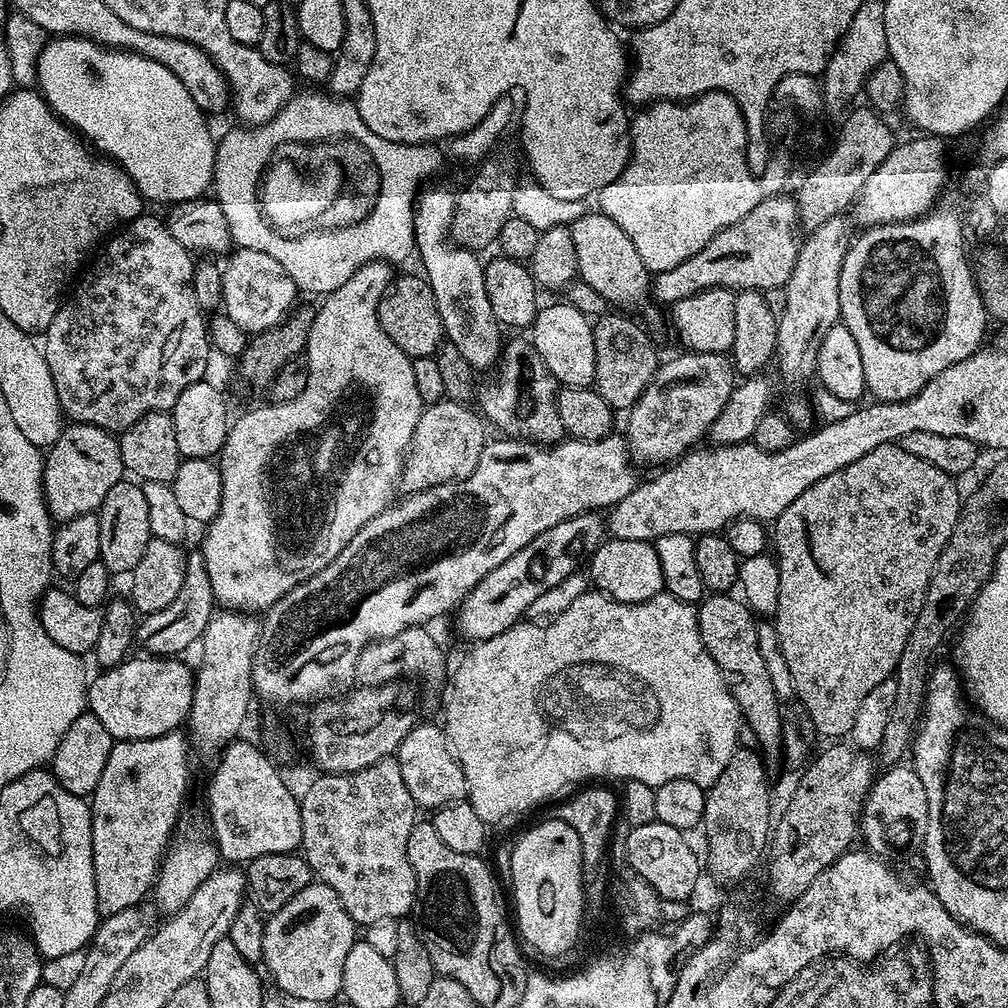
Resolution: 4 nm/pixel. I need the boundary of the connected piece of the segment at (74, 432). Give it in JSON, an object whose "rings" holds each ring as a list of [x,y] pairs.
{"rings":[[[69,423],[44,458],[44,501],[53,521],[63,522],[96,512],[102,498],[126,473],[119,439],[113,433],[89,424]]]}

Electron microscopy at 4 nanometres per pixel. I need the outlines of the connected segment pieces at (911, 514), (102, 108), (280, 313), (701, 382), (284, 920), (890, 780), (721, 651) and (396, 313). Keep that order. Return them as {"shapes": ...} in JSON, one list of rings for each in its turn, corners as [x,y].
{"shapes":[[[[899,443],[883,444],[870,454],[862,454],[858,462],[850,462],[850,466],[842,466],[842,470],[834,470],[834,474],[826,474],[810,490],[798,494],[786,510],[774,522],[774,559],[780,566],[780,589],[778,590],[778,606],[774,613],[774,625],[778,640],[781,643],[782,655],[790,668],[793,678],[795,699],[808,711],[808,720],[824,736],[844,738],[849,735],[857,717],[858,708],[866,694],[873,690],[884,679],[891,677],[898,666],[898,658],[902,658],[902,650],[906,650],[906,642],[910,638],[910,630],[914,630],[914,622],[918,618],[918,610],[922,610],[922,602],[926,598],[928,583],[932,577],[934,566],[954,530],[960,517],[962,495],[956,489],[957,481],[938,466],[926,462],[922,458],[914,458]]],[[[61,36],[49,39],[45,43],[44,49],[41,50],[40,57],[36,59],[36,84],[40,95],[52,107],[52,111],[65,124],[75,129],[97,153],[103,154],[107,159],[119,164],[124,173],[136,183],[136,188],[145,201],[157,200],[158,203],[164,204],[163,206],[171,206],[183,200],[199,200],[207,193],[204,192],[207,188],[209,191],[213,187],[217,141],[214,136],[212,140],[212,132],[208,129],[209,117],[198,106],[198,102],[194,102],[194,98],[190,98],[190,90],[186,90],[186,86],[182,86],[182,82],[178,82],[178,78],[174,78],[174,74],[170,74],[170,70],[166,70],[166,66],[162,66],[162,62],[154,62],[137,52],[109,50],[104,45],[86,40],[82,36]]],[[[236,248],[227,260],[228,265],[225,263],[222,268],[223,315],[229,316],[247,334],[266,332],[281,324],[297,303],[298,289],[290,274],[270,254],[262,254],[262,250]]],[[[690,351],[683,355],[659,365],[656,377],[627,413],[626,443],[637,465],[664,466],[699,445],[703,441],[700,439],[709,435],[712,423],[722,414],[722,406],[726,406],[732,396],[734,365],[727,355]]],[[[313,882],[300,890],[282,906],[282,910],[271,913],[264,921],[264,937],[262,950],[263,967],[268,967],[277,986],[285,992],[285,997],[294,999],[309,999],[311,1002],[324,1006],[327,1000],[339,997],[344,991],[344,971],[346,958],[350,954],[350,946],[354,946],[358,939],[358,925],[346,914],[346,906],[342,906],[342,898],[330,890],[330,886]]],[[[893,765],[884,770],[874,780],[872,787],[864,801],[860,819],[860,832],[864,844],[876,858],[889,858],[895,852],[908,852],[910,845],[904,841],[906,836],[913,836],[913,843],[921,843],[929,822],[929,802],[926,790],[916,770],[909,765]]],[[[708,594],[700,601],[696,617],[702,642],[728,683],[730,694],[740,708],[743,723],[760,744],[779,745],[784,739],[785,721],[780,721],[782,701],[774,692],[765,660],[758,650],[757,617],[743,599],[732,594]]],[[[423,275],[400,276],[393,279],[392,287],[380,300],[378,306],[378,318],[382,330],[406,355],[413,358],[417,356],[435,357],[440,343],[445,343],[442,318],[438,314],[438,306],[434,298],[434,290],[429,286]]]]}

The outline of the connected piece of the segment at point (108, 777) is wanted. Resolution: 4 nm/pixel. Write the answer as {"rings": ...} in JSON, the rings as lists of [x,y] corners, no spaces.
{"rings":[[[180,730],[167,732],[165,736],[158,738],[118,740],[113,743],[110,758],[106,758],[106,770],[102,770],[102,778],[98,778],[98,786],[90,797],[94,886],[101,917],[135,908],[145,899],[147,892],[149,895],[153,891],[156,873],[173,843],[172,831],[175,830],[176,819],[184,808],[188,783],[192,780],[192,772],[188,769],[188,748],[190,752],[189,741]]]}

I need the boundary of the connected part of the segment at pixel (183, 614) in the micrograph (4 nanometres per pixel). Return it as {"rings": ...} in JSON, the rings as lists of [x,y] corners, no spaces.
{"rings":[[[189,551],[184,557],[186,562],[186,578],[182,582],[182,590],[178,598],[166,610],[147,613],[137,623],[136,640],[144,643],[144,652],[161,658],[176,658],[188,647],[195,645],[203,637],[206,626],[212,621],[216,599],[210,590],[210,578],[206,574],[206,562],[203,551]]]}

